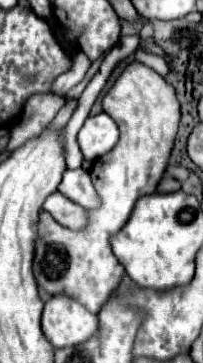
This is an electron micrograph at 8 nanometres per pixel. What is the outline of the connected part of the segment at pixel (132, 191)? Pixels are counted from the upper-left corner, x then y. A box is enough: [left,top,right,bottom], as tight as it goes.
[32,61,182,313]

